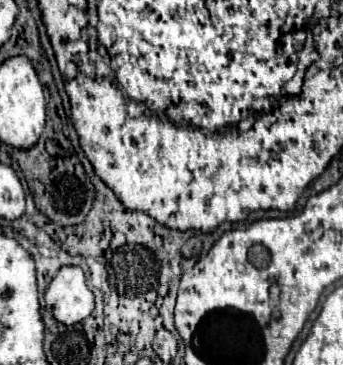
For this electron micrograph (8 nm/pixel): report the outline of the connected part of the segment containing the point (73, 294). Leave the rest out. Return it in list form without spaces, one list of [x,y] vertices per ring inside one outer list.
[[[64,266],[54,276],[44,294],[46,308],[62,324],[76,324],[94,310],[94,294],[88,288],[86,274],[80,266]]]

